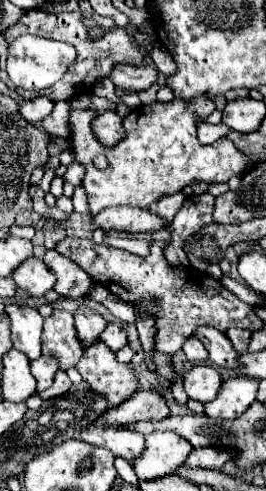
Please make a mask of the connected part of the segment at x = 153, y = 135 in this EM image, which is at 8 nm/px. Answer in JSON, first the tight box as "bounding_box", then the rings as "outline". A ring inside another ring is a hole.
{"bounding_box":[70,95,250,215],"outline":[[[198,95],[190,101],[174,99],[170,103],[136,107],[128,113],[126,137],[116,147],[104,147],[96,139],[92,121],[98,117],[98,113],[94,109],[70,109],[70,149],[74,153],[74,161],[86,169],[82,185],[88,195],[90,213],[94,215],[106,207],[118,205],[148,209],[148,205],[158,197],[178,193],[192,181],[222,183],[232,175],[246,173],[250,169],[250,163],[246,163],[246,157],[234,147],[230,139],[222,137],[212,145],[202,145],[198,141],[196,129],[214,109],[216,105],[208,95]],[[100,153],[104,153],[108,159],[106,169],[96,169],[92,163]]]}

